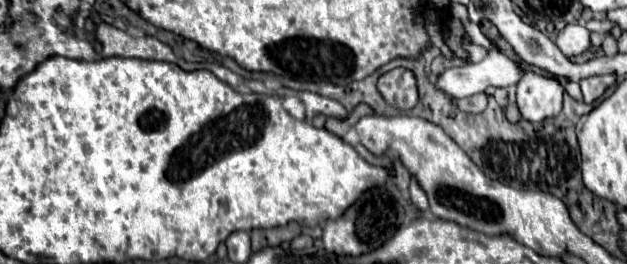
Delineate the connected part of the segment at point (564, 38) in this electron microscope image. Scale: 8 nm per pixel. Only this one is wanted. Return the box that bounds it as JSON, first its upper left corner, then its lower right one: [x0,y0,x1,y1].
[556,24,590,58]

